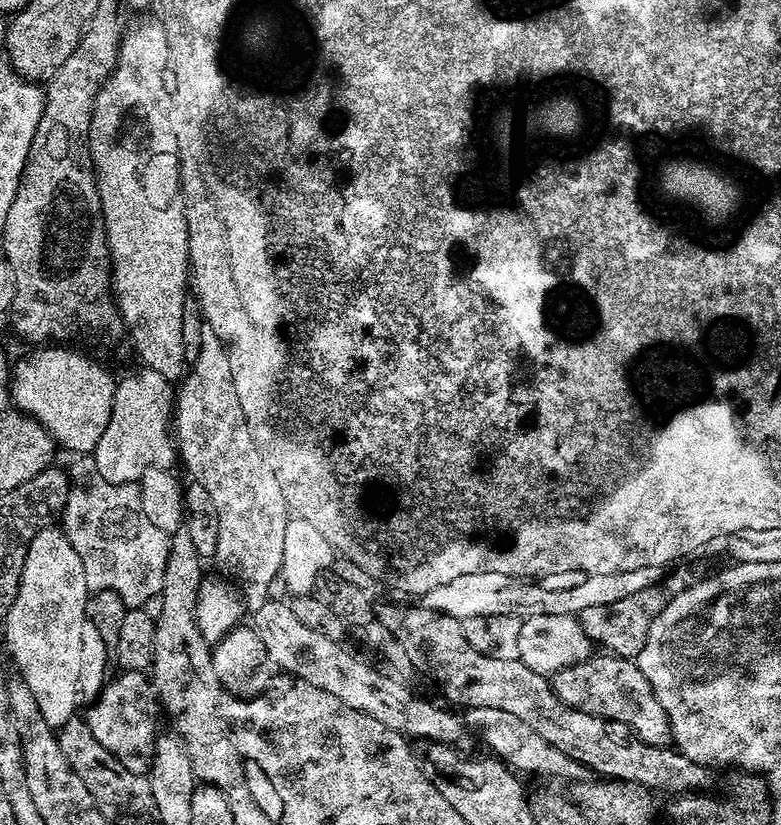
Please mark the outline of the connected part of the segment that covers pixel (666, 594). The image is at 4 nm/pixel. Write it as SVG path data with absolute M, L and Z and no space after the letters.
M676 566L672 572L663 577L661 583L650 586L646 590L638 590L634 594L627 595L626 598L618 598L618 602L610 602L604 606L586 606L578 614L578 619L582 630L592 639L593 645L602 647L611 655L623 656L625 658L635 658L640 655L642 646L646 642L646 634L650 630L650 622L658 618L660 611L668 604L672 597L677 596L683 588L689 588L695 584L698 576L688 568Z

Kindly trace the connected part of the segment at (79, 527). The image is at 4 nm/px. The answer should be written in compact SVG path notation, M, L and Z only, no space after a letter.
M95 466L80 468L76 473L73 471L62 513L63 520L62 530L67 534L74 550L78 550L78 558L82 558L82 570L86 570L89 593L114 590L114 594L122 598L125 609L142 607L147 599L160 595L172 541L169 533L158 530L158 526L154 526L154 522L146 518L146 510L142 510L140 489L135 483L115 485L114 482L106 482Z

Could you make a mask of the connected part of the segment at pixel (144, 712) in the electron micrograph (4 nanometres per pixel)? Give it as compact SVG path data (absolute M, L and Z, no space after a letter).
M121 671L107 681L100 689L100 695L87 709L86 719L90 734L134 774L148 774L152 771L152 759L156 753L156 712L158 697L153 681L147 671Z

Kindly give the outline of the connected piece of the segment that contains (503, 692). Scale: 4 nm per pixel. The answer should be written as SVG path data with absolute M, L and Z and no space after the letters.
M380 604L375 605L375 619L385 628L394 634L398 646L406 650L406 658L413 669L425 672L432 680L440 683L440 688L444 691L444 696L448 700L453 700L456 704L461 704L461 709L467 710L474 707L490 707L491 709L506 710L513 713L515 717L522 718L528 722L538 734L553 744L562 753L578 763L583 764L585 769L592 768L597 777L610 780L625 780L626 782L638 782L642 786L664 792L668 794L683 794L686 792L703 793L704 788L711 782L713 773L705 764L690 762L675 747L650 746L642 742L635 736L631 728L617 720L604 720L601 716L586 714L577 708L567 708L558 698L558 694L553 690L549 677L538 674L530 670L517 660L499 660L498 658L486 657L474 650L467 642L467 635L463 632L461 621L455 620L452 616L447 616L441 612L435 612L423 606L417 608L403 608L400 604Z

